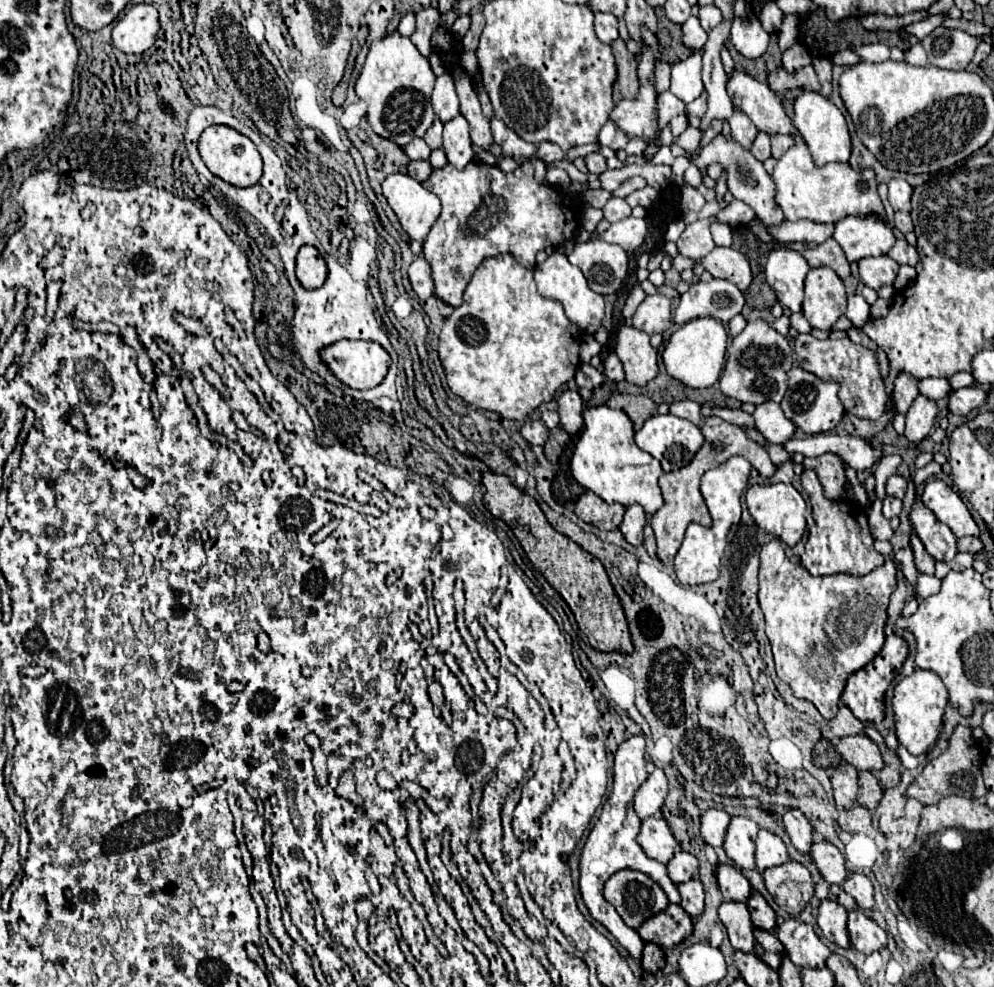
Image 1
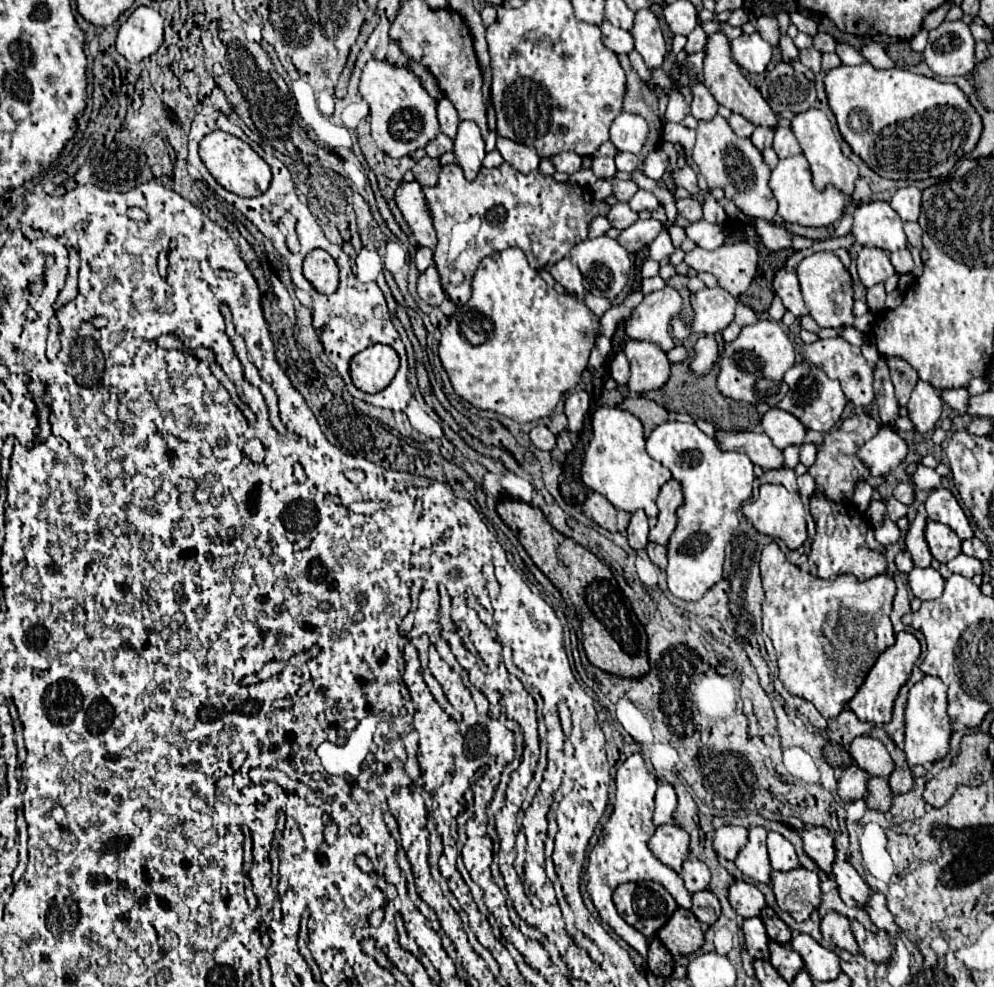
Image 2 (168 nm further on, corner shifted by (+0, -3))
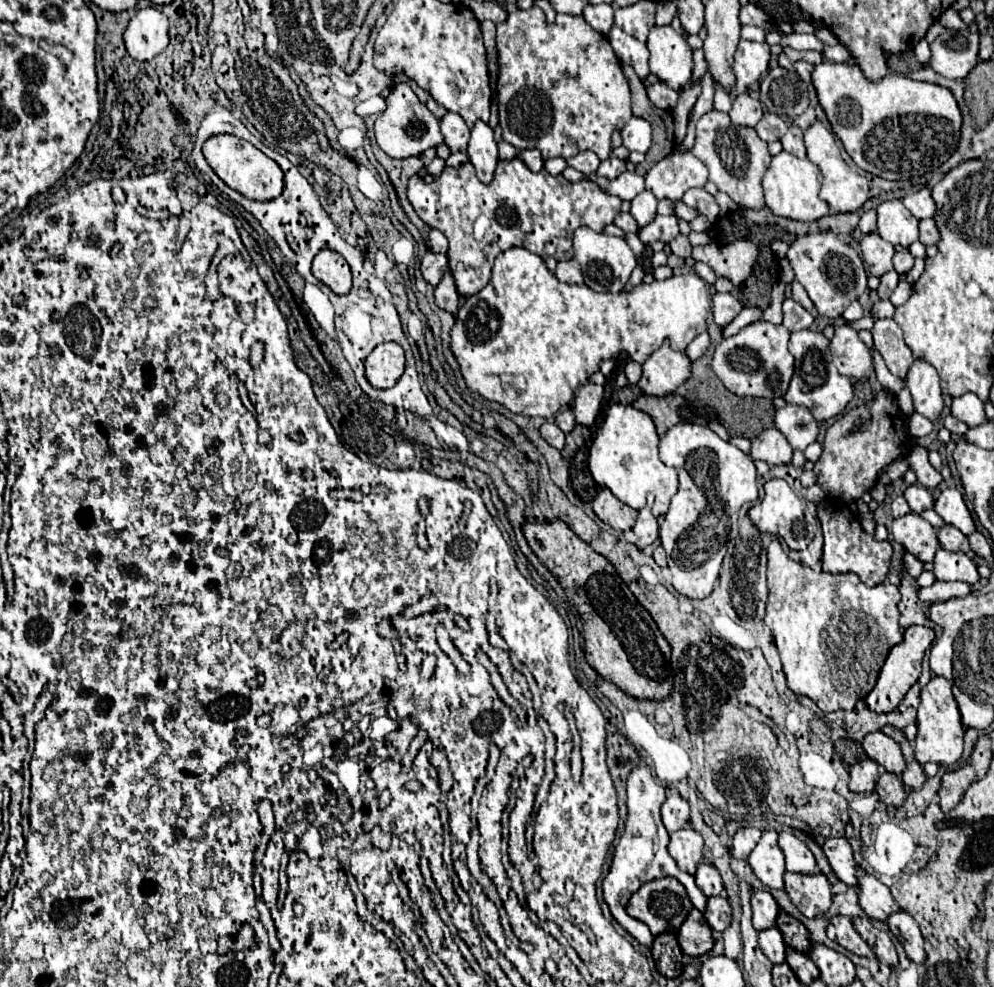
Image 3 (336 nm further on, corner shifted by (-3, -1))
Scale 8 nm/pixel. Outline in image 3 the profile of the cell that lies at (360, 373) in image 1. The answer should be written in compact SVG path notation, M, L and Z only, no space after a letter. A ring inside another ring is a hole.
M381 343L365 361L367 379L377 389L393 387L405 369L403 347L397 343Z

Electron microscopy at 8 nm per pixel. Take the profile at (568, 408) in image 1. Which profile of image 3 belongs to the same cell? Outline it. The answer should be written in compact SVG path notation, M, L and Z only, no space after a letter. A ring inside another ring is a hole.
M587 383L579 389L577 397L575 397L575 417L579 425L593 425L599 409L601 409L601 401L603 401L603 387L595 385L595 383Z

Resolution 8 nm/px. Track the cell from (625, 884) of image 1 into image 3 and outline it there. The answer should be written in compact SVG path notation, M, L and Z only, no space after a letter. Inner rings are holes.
M661 877L645 883L627 903L627 913L639 921L643 921L653 935L661 933L677 933L685 921L685 917L691 911L691 899L687 891L683 891L683 885L673 877Z

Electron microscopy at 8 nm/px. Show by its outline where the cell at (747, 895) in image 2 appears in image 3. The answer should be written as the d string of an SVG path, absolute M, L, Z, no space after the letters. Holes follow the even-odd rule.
M755 891L751 905L753 905L753 925L755 925L755 929L757 931L771 929L775 925L777 915L779 915L779 905L771 897L771 893L769 891Z

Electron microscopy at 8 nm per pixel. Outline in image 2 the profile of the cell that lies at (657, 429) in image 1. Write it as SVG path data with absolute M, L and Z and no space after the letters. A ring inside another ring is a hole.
M666 421L646 439L652 459L670 469L682 483L686 503L678 509L678 525L668 545L668 589L680 599L700 599L722 579L724 547L738 527L738 507L752 495L752 461L744 453L726 453L694 423Z

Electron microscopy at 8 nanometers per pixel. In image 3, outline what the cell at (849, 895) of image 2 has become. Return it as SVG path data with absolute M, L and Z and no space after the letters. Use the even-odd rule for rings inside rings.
M867 873L859 875L859 905L871 919L877 921L887 921L893 913L901 911L889 887Z

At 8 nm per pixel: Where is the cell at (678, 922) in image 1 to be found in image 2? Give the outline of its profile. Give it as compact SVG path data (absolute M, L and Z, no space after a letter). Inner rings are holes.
M678 907L676 915L656 931L656 937L664 943L664 947L670 953L680 953L688 955L694 953L702 947L704 943L704 933L700 929L700 921L694 917L692 911Z

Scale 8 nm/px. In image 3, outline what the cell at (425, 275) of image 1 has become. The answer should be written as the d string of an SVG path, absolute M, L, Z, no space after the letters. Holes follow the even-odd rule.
M447 271L441 279L441 283L435 287L435 303L449 311L449 313L457 313L459 309L459 293L457 293L457 287L455 287L455 279L453 275Z

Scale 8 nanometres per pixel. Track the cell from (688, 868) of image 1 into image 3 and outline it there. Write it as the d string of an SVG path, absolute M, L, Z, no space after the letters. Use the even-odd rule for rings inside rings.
M705 861L703 865L699 865L699 869L697 869L697 873L695 873L695 881L697 881L697 887L699 887L707 897L723 895L723 893L725 893L721 873L719 873L709 861Z

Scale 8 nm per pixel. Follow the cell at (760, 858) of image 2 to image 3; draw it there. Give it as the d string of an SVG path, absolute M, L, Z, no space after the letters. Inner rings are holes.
M763 831L759 845L749 855L749 865L765 887L783 889L785 857L777 843L777 831Z

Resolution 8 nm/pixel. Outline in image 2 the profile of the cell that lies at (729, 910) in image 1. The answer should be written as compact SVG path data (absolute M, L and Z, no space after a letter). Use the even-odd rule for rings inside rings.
M760 917L756 919L744 919L742 921L742 933L744 933L744 943L748 955L754 959L768 959L768 933L764 929L764 923Z

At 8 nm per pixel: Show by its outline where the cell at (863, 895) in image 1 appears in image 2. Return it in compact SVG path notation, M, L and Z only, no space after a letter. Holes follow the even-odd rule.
M872 891L872 899L868 899L868 907L864 907L864 909L866 909L866 913L872 919L872 923L878 929L888 931L890 935L898 933L898 927L896 927L896 923L892 919L892 913L886 907L886 897L880 891Z

